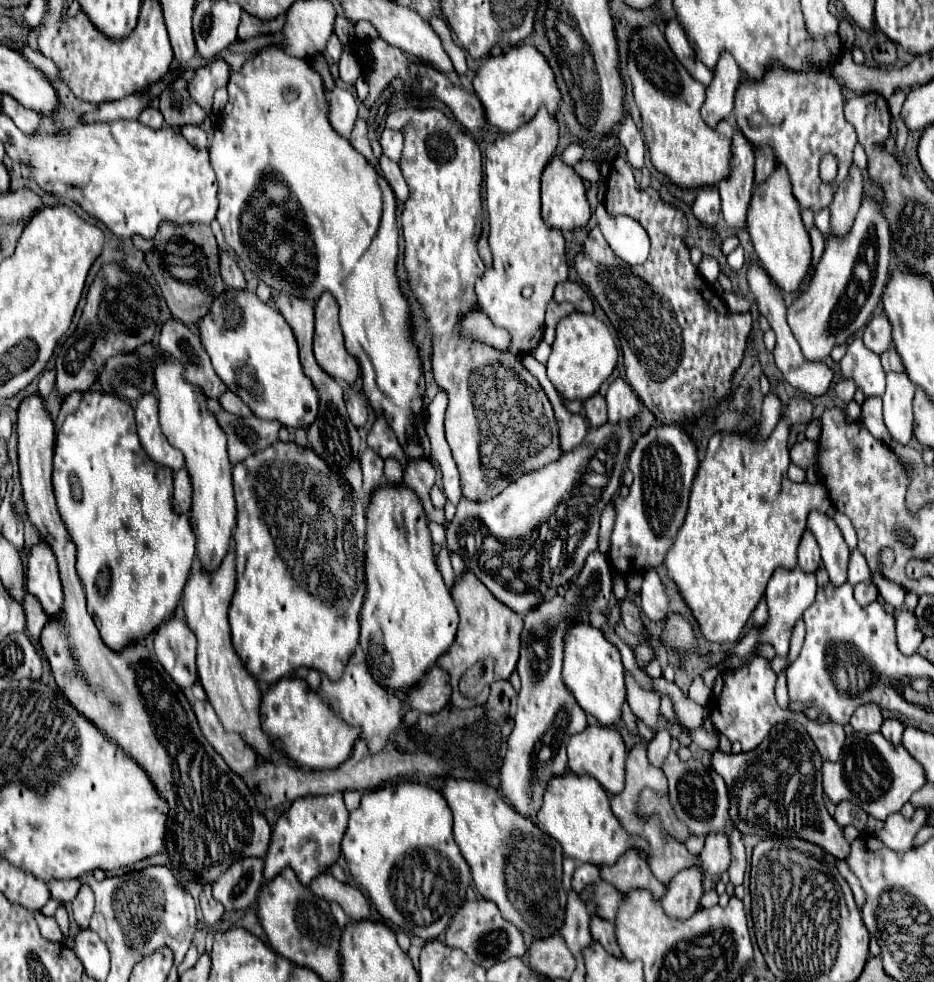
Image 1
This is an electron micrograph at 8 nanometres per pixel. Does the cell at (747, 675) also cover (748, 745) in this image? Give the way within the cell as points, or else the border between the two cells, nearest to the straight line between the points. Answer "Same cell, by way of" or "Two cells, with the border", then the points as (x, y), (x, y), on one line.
Same cell, by way of (742, 710)

